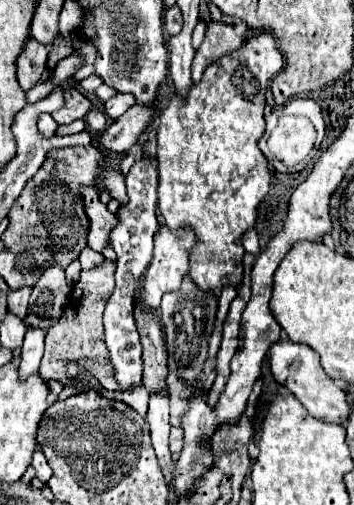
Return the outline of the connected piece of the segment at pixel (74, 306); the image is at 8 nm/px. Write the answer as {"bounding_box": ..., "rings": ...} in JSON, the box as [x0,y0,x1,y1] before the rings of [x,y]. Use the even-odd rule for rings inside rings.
{"bounding_box":[39,260,115,390],"rings":[[[105,260],[101,266],[93,270],[83,270],[79,282],[75,284],[71,292],[71,300],[67,308],[63,310],[63,316],[55,326],[47,330],[45,336],[45,356],[41,360],[41,370],[39,376],[43,380],[59,380],[63,386],[69,386],[71,382],[87,382],[93,386],[93,390],[99,390],[101,384],[93,378],[89,370],[83,370],[75,378],[67,376],[67,366],[77,360],[93,360],[93,362],[109,362],[109,350],[105,348],[105,328],[103,328],[103,310],[105,310],[105,300],[113,294],[115,280],[115,262]]]}

